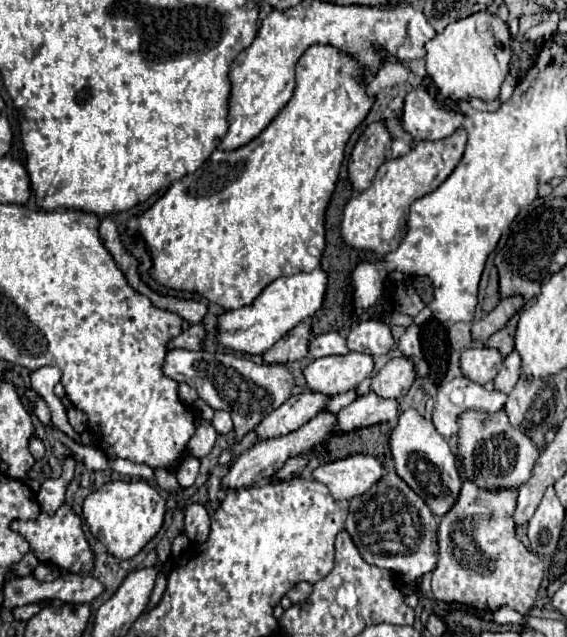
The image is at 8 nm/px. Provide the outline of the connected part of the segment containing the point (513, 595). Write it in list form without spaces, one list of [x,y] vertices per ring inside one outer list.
[[[457,456],[457,468],[463,486],[457,502],[439,524],[439,564],[433,572],[433,594],[437,600],[459,602],[487,612],[509,606],[527,616],[537,608],[545,570],[541,558],[529,552],[517,538],[517,524],[513,520],[517,488],[479,488],[469,480],[461,456]]]

